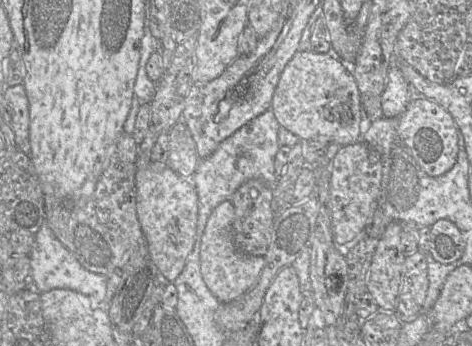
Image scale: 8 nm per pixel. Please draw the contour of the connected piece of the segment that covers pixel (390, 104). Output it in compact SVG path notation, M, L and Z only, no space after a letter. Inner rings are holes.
M391 66L388 71L381 108L383 117L398 117L411 101L411 86L404 78L402 72L396 66Z

